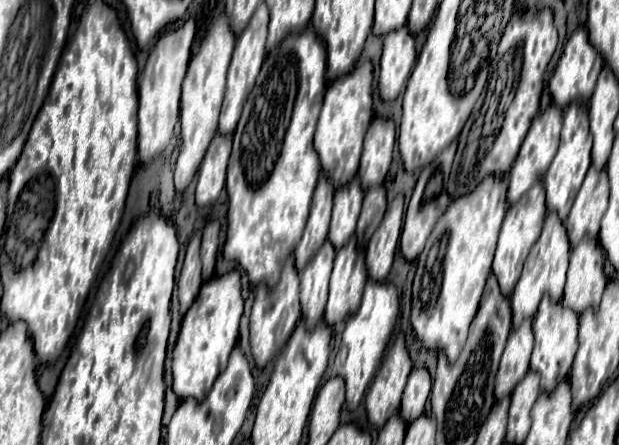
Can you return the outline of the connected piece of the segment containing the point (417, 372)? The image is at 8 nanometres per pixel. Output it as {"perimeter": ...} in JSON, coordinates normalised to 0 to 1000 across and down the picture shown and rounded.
{"perimeter":[[[669,825],[659,843],[653,883],[649,883],[649,910],[646,910],[646,937],[653,937],[656,951],[669,946],[685,928],[688,897],[695,888],[698,852],[685,825]]]}

